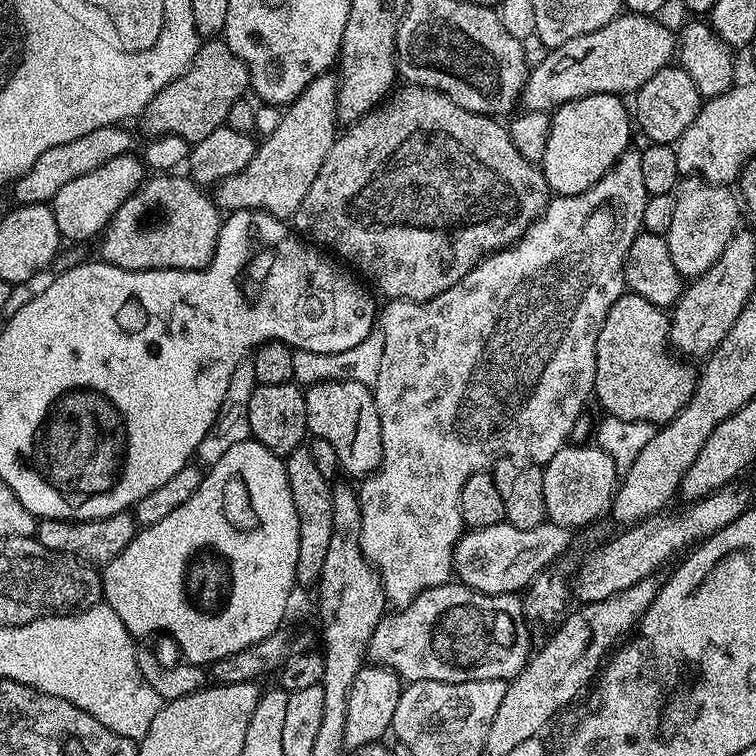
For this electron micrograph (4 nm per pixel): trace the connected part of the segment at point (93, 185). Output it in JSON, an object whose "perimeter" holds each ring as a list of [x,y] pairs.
{"perimeter":[[[129,154],[112,158],[98,170],[90,170],[90,174],[82,174],[82,178],[74,178],[58,190],[58,194],[50,201],[54,214],[54,222],[58,222],[58,230],[65,241],[88,240],[91,236],[99,237],[114,218],[118,206],[137,192],[146,179],[146,165],[139,155]]]}

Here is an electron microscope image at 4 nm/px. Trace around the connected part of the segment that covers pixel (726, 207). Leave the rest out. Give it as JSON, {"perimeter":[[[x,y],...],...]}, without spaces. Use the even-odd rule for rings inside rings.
{"perimeter":[[[697,176],[681,179],[675,192],[674,217],[664,237],[672,264],[684,278],[701,276],[721,257],[739,227],[739,199],[727,185],[711,184]]]}

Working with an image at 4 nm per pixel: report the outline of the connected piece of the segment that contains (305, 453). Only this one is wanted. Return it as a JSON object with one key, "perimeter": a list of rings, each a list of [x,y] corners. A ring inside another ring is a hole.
{"perimeter":[[[307,446],[295,448],[284,460],[284,469],[290,482],[290,494],[294,498],[294,510],[298,514],[298,566],[297,585],[315,585],[322,574],[322,562],[326,562],[326,550],[330,546],[330,534],[334,534],[333,485],[318,471]]]}

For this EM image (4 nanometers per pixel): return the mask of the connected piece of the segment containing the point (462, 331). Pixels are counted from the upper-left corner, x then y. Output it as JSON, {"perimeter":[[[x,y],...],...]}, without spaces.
{"perimeter":[[[629,150],[616,159],[616,165],[607,172],[590,190],[573,196],[556,196],[549,199],[548,207],[539,218],[522,234],[515,244],[501,248],[499,252],[490,252],[484,259],[471,268],[450,290],[438,294],[432,300],[388,300],[378,316],[378,331],[384,335],[382,346],[382,366],[378,366],[378,378],[372,388],[372,397],[378,406],[380,423],[380,466],[371,476],[359,481],[360,497],[360,545],[364,556],[372,563],[380,576],[380,585],[384,588],[385,601],[393,609],[405,608],[422,590],[442,586],[453,579],[452,552],[460,541],[466,525],[462,518],[460,499],[462,486],[466,478],[475,472],[491,469],[496,461],[512,456],[525,456],[525,461],[545,466],[567,445],[572,427],[581,419],[584,403],[594,392],[594,374],[596,373],[596,343],[598,330],[606,322],[606,314],[614,302],[623,296],[626,287],[624,282],[624,263],[631,243],[642,231],[642,210],[646,210],[648,201],[646,186],[642,186],[642,158],[640,152]]]}

